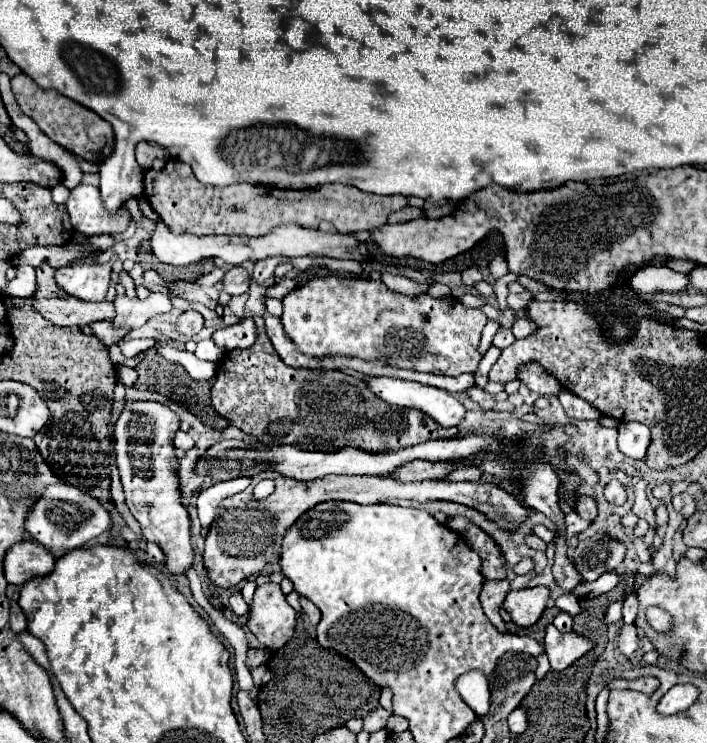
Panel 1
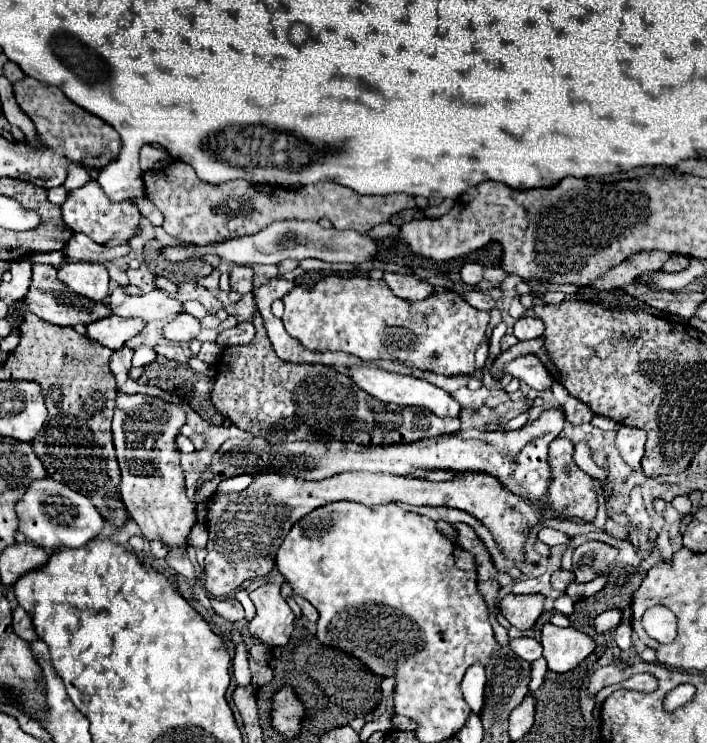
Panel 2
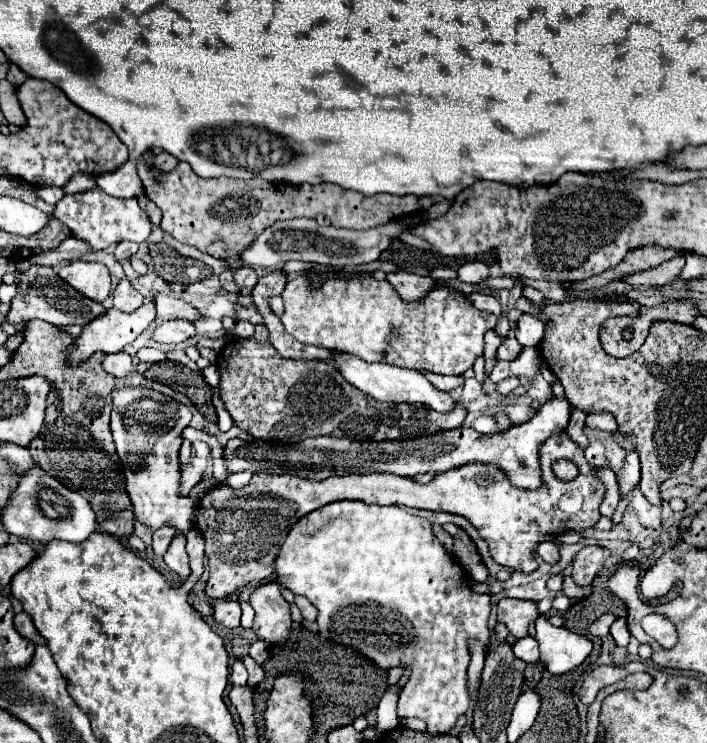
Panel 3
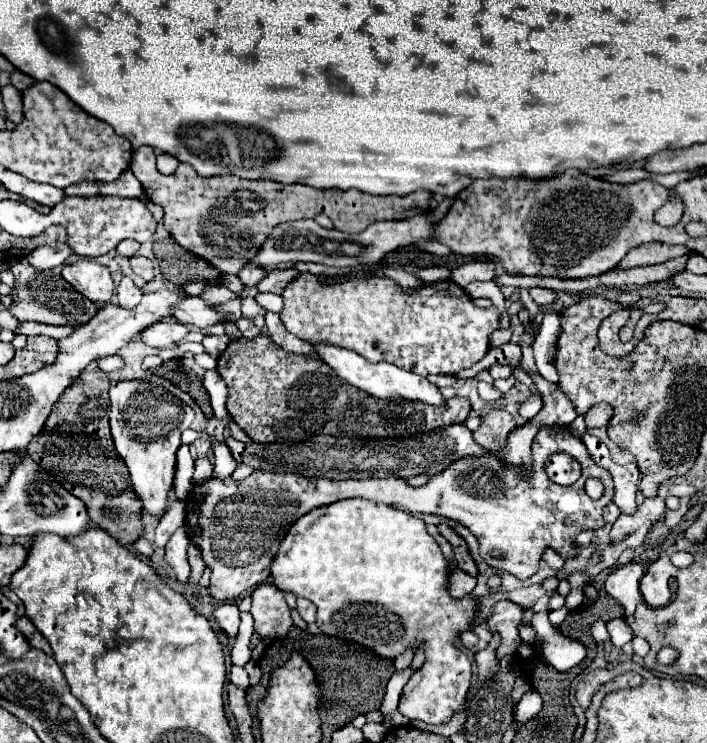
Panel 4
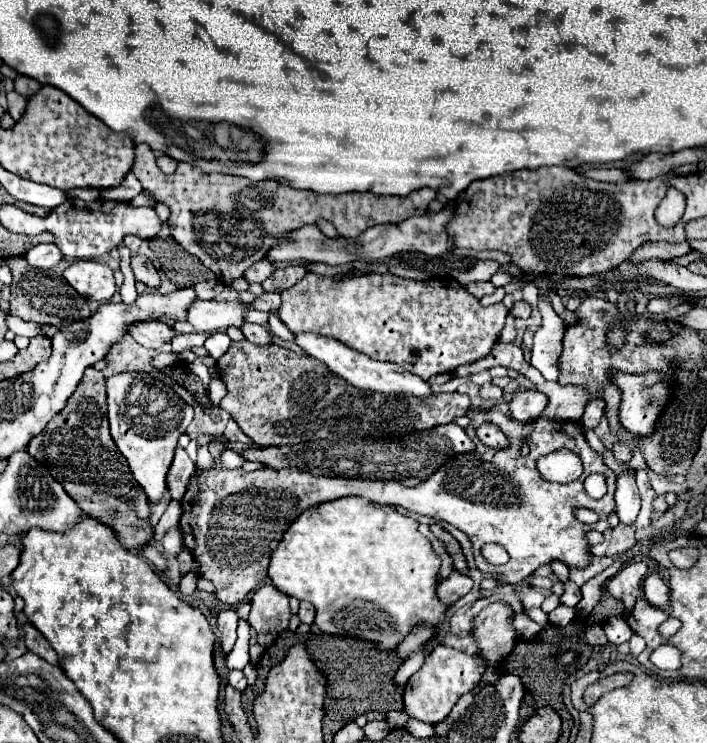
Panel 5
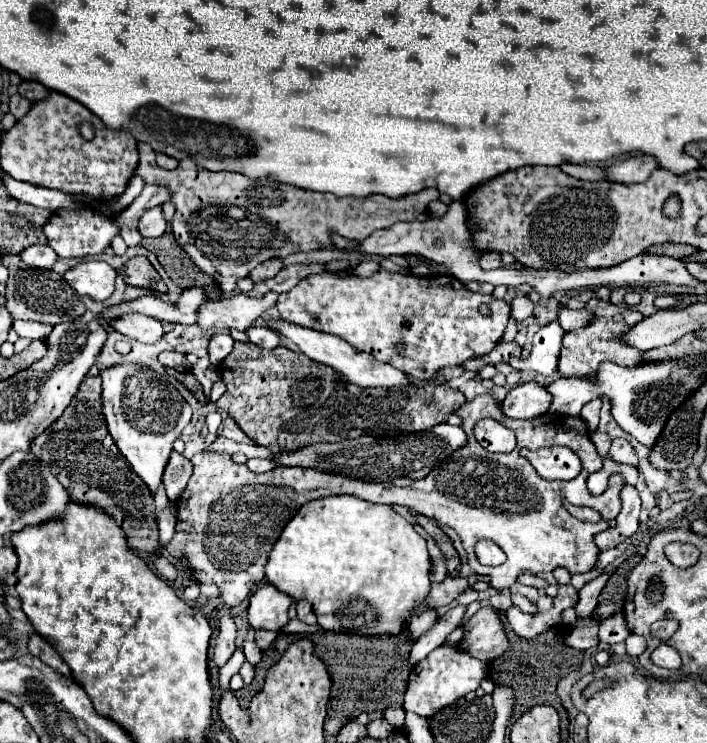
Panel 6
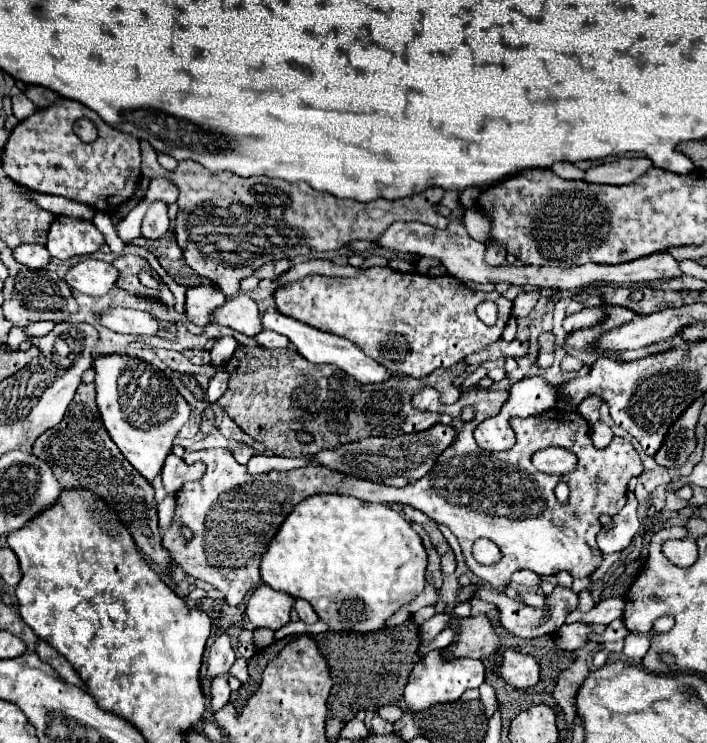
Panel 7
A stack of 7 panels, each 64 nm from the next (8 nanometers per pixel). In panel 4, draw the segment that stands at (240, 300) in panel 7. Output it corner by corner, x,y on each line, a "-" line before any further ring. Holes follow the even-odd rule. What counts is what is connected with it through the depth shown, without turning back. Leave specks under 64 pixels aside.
258,294
256,302
264,310
272,310
276,314
280,314
280,310
282,310
282,296
278,296
278,294
-
190,296
180,300
174,308
170,308
170,312
174,320
182,324
194,324
198,328
222,322
222,318
210,306
206,306
200,298
190,298

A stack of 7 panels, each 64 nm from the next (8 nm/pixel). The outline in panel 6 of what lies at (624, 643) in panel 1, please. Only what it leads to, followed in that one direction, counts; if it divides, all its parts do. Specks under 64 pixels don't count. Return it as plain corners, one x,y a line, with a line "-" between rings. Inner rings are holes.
614,614
610,618
606,618
604,622
600,622
600,642
604,646
612,646
612,644
618,644
618,642
624,642
628,638
630,630
628,630
628,624
624,620
622,614

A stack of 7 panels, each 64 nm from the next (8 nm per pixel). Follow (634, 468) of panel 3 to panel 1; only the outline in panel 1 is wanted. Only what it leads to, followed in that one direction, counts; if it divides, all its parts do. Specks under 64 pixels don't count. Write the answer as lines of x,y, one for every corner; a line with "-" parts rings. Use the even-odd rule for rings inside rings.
640,422
618,424
618,448
630,458
644,458
650,444
650,428

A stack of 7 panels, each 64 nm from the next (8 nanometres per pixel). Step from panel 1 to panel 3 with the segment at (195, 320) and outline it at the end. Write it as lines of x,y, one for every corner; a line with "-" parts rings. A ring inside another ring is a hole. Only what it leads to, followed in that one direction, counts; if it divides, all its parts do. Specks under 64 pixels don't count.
176,318
176,320
162,322
162,324
156,328
154,340
162,342
162,344
180,344
180,342
192,340
196,334
198,334
198,332
196,332
194,322

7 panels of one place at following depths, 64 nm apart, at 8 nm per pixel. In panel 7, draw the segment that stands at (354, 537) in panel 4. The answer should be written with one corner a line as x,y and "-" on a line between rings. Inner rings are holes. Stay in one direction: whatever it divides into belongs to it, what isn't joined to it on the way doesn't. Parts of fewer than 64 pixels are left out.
324,494
324,496
310,496
308,500
302,500
288,516
288,520
280,526
280,532
274,536
272,544
268,546
268,552
264,554
264,560
260,564
260,572
262,572
262,580
272,586
274,590
286,592
292,598
304,598
312,604
314,612
318,614
318,618
322,622
326,622
328,630
352,630
352,632
378,632
382,628
386,628
386,622
392,618
394,612
398,612
404,604
412,602
418,594
422,594
424,586
426,586
426,564
428,564
428,554
426,548
422,544
422,538
412,530
412,524
400,516
398,512
394,512
390,506
386,504
370,504
370,502
362,502
358,498
352,496
340,496
340,494
-
442,650
428,652
410,672
408,684
404,688
404,702
406,708
412,712
420,712
426,708
432,708
440,702
456,702
466,690
478,688
485,681
486,668
480,660
472,658
456,658
456,660
444,660

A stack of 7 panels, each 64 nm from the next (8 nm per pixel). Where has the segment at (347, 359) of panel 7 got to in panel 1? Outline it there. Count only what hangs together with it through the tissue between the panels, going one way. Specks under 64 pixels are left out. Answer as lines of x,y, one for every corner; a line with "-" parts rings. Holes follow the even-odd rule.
388,376
372,378
368,380
368,386
384,402
400,408
416,408
420,412
426,412
444,428
460,426
464,422
466,408
446,390

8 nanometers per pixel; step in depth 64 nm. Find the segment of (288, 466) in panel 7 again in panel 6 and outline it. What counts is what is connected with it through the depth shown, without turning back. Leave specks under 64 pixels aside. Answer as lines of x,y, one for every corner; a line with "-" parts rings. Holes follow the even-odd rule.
252,458
252,460
248,460
246,462
246,466
252,470
252,472
266,472
266,470
272,470
272,468
276,468
278,464
274,464
270,458

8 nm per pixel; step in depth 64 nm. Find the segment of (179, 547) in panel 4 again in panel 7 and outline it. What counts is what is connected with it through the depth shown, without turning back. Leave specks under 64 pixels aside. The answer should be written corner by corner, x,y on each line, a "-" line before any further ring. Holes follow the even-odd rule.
166,496
164,502
158,506
158,516
160,516
160,530
168,530
170,528
170,520
174,518
174,498

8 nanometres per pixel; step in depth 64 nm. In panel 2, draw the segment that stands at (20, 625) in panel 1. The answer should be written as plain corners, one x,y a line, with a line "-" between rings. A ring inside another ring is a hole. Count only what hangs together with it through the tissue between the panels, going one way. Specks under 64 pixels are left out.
16,606
12,610
12,628
26,642
32,642
32,640
38,638
36,632
34,632
34,628
32,628
32,620
30,620
28,612
24,612
24,608
20,608
20,606

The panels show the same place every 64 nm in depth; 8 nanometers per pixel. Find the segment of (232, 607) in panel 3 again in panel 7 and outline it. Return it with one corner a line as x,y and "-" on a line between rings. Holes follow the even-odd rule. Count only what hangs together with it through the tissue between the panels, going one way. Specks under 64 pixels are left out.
224,632
222,636
216,638
216,642
210,648
210,656
208,656
208,676
218,676
222,672
226,672
232,662
236,660
234,648
232,648
232,638
230,632

